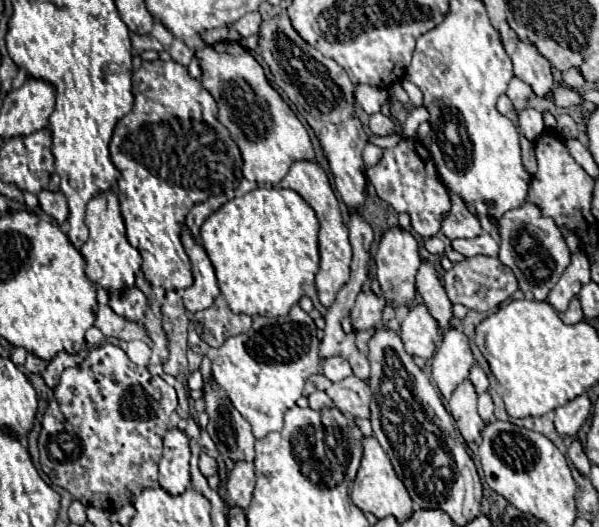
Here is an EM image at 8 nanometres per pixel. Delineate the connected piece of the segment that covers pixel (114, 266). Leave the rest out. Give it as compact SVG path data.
M109 189L103 193L97 193L89 203L87 203L87 213L85 213L85 225L89 227L89 239L81 247L81 255L87 261L87 275L93 283L103 287L105 291L117 291L121 293L125 287L135 285L135 273L141 267L141 255L135 247L125 237L125 225L119 213L119 199L117 191Z

